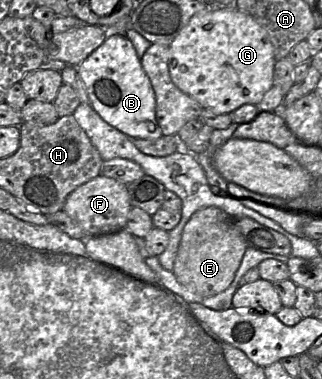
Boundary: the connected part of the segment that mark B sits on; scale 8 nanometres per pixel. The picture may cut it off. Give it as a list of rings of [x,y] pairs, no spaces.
[[[111,35],[77,67],[85,84],[89,104],[108,124],[125,135],[140,139],[163,136],[156,120],[156,98],[140,58],[125,35]]]

